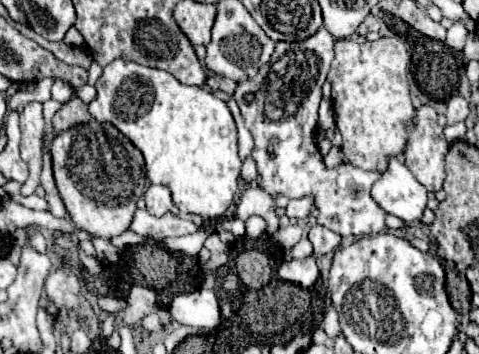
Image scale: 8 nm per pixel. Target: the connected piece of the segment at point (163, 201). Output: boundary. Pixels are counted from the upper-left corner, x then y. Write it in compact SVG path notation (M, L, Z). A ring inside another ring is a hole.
M150 186L144 194L144 200L146 200L148 212L154 216L164 216L166 212L170 212L174 208L172 194L166 186Z

